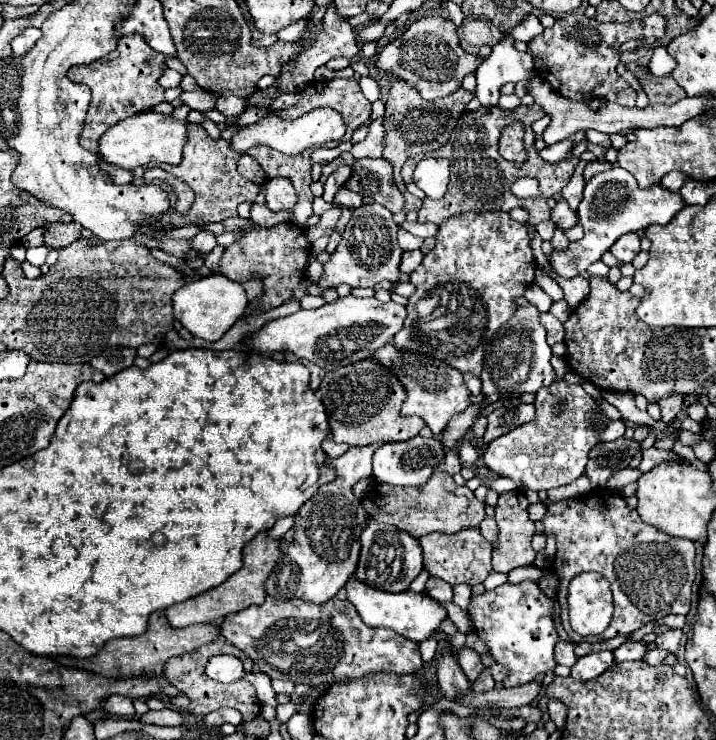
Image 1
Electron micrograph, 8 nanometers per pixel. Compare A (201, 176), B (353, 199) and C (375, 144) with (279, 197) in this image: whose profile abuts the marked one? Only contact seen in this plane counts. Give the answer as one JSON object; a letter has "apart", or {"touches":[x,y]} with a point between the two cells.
{"A":{"touches":[274,211]},"B":"apart","C":"apart"}

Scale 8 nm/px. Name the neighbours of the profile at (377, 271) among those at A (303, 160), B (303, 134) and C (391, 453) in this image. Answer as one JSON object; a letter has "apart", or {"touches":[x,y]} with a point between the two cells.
{"A":"apart","B":"apart","C":"apart"}

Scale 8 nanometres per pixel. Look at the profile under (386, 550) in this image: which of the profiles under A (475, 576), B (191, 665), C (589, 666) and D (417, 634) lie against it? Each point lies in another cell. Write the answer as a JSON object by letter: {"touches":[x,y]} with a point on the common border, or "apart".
{"A":{"touches":[421,552]},"B":"apart","C":"apart","D":{"touches":[378,588]}}

